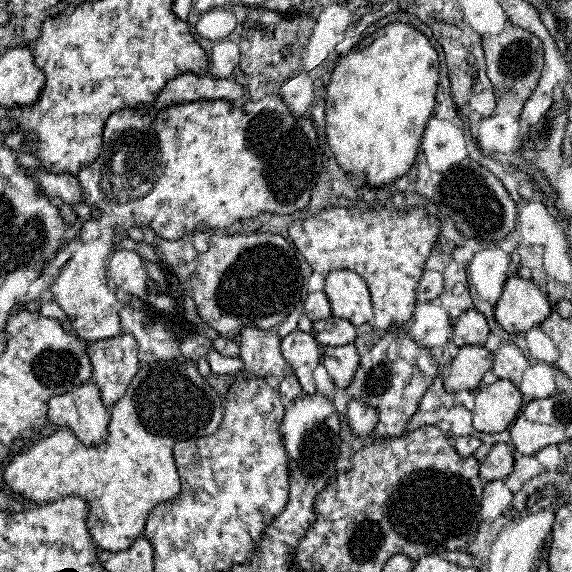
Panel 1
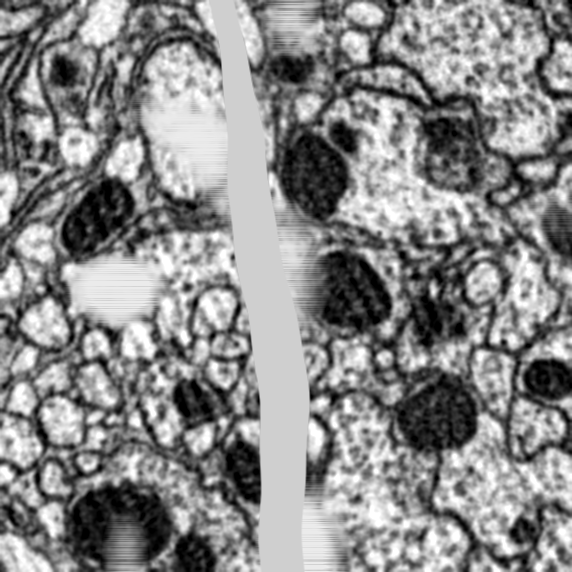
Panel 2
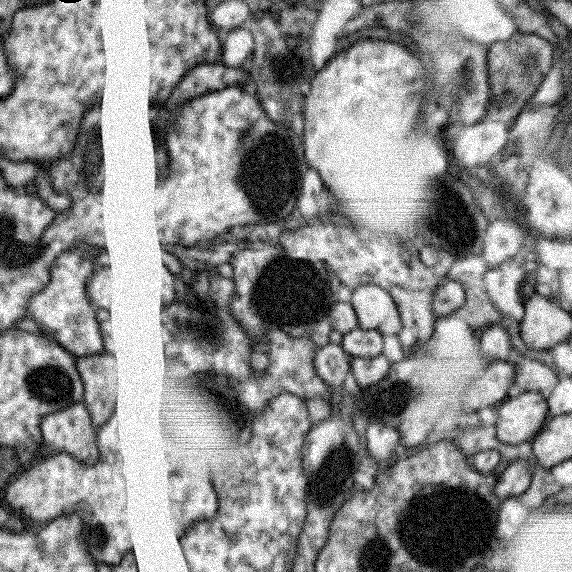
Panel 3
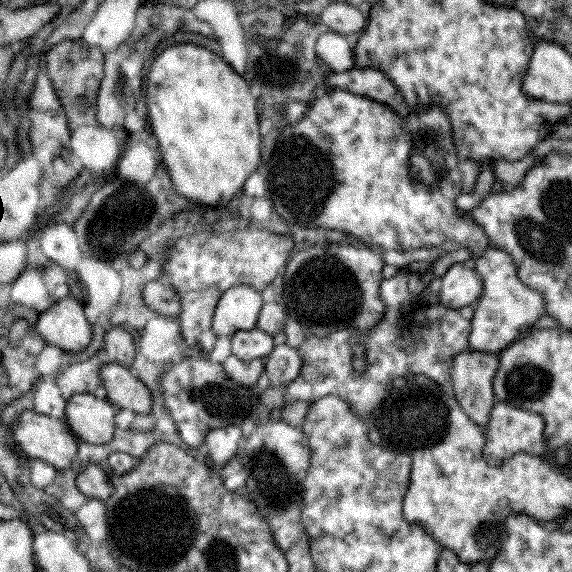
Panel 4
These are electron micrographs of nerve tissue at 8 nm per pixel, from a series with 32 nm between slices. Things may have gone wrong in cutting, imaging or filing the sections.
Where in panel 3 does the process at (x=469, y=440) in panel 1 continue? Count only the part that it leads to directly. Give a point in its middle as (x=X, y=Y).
(x=486, y=462)

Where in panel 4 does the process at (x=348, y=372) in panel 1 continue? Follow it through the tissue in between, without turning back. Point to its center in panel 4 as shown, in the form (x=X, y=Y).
(x=247, y=373)

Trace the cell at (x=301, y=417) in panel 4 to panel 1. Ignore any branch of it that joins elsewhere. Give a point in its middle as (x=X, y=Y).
(x=289, y=387)

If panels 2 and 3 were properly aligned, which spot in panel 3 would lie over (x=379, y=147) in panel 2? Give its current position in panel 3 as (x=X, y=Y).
(x=214, y=145)

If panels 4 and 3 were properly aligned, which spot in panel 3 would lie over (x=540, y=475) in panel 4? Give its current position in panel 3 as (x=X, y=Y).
(x=45, y=477)

